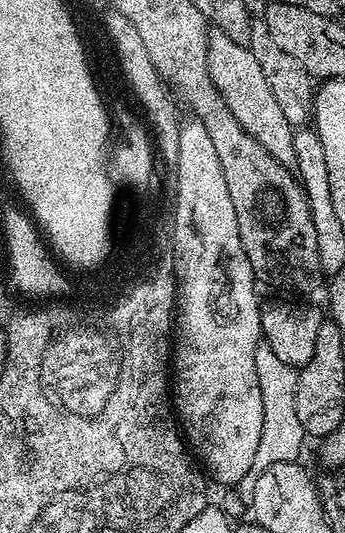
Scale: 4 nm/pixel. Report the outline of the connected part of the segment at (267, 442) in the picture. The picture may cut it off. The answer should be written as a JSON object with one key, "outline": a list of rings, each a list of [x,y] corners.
{"outline":[[[266,343],[258,345],[256,350],[256,378],[260,378],[260,402],[264,402],[264,430],[260,430],[260,446],[256,446],[256,458],[252,458],[252,470],[240,478],[236,492],[242,500],[253,501],[256,490],[256,478],[268,470],[268,466],[276,466],[280,462],[295,463],[302,452],[302,443],[308,440],[307,434],[300,426],[300,418],[296,415],[296,382],[299,369],[288,366],[288,362],[280,362],[276,353]]]}

